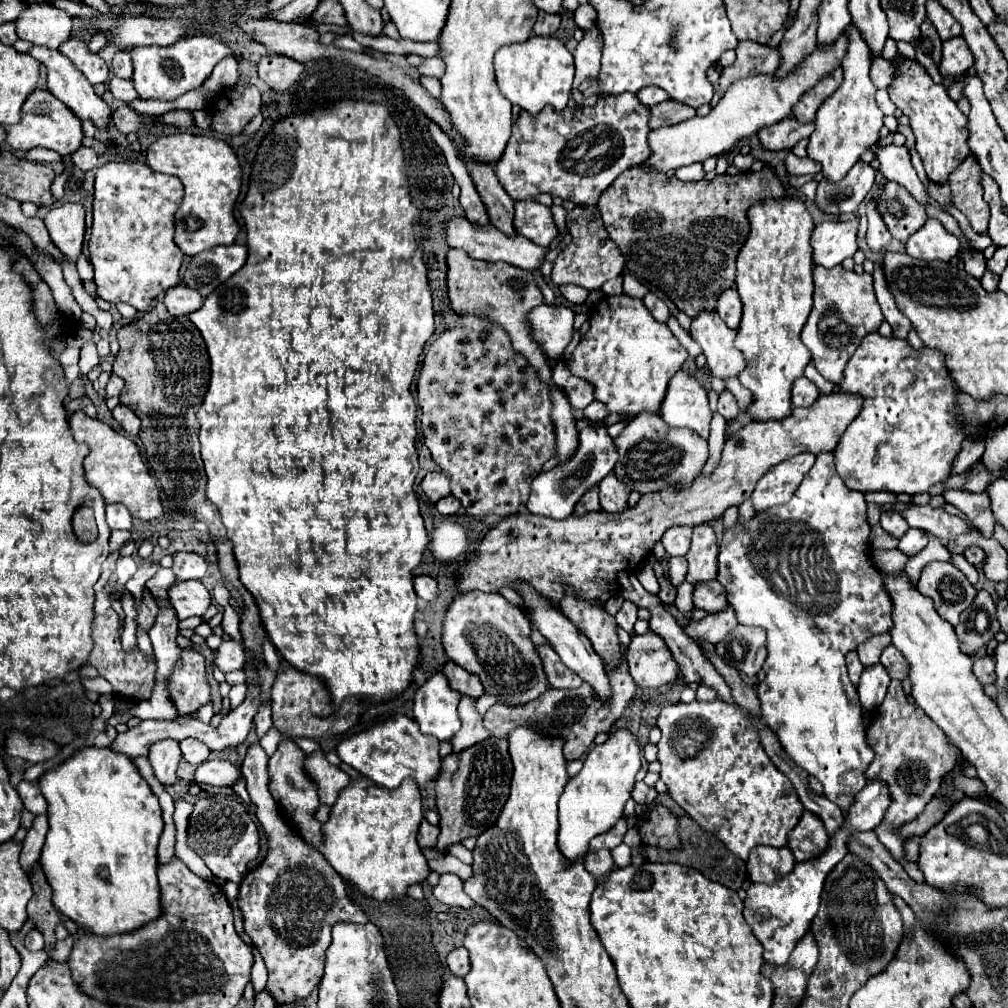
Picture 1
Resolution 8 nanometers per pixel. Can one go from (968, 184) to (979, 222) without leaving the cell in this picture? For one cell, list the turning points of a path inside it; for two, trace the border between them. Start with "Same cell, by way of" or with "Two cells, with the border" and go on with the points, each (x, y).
Same cell, by way of (975, 217)

